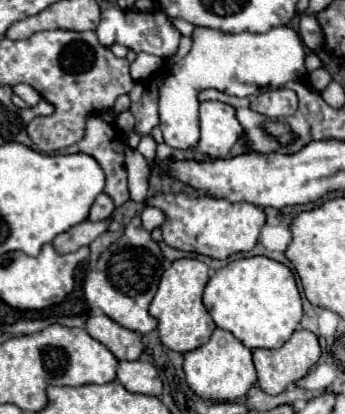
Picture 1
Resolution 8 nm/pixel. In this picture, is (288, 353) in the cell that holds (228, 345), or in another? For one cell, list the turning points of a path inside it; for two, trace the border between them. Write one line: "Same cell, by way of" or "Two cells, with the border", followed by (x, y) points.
Two cells, with the border (252, 351), (253, 362), (258, 376), (257, 385)

